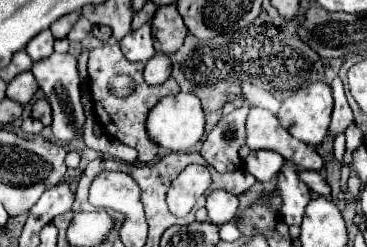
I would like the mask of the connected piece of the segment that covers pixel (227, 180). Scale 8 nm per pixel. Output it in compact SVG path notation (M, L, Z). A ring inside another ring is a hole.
M210 166L210 173L213 179L212 191L215 189L229 189L233 195L241 195L245 193L253 183L255 177L247 171L231 171L231 173L219 173Z

